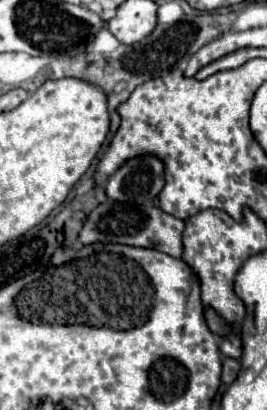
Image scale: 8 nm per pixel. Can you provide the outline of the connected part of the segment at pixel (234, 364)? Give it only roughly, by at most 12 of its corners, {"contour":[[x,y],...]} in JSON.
{"contour":[[222,359],[222,381],[228,385],[240,371],[240,361]]}

